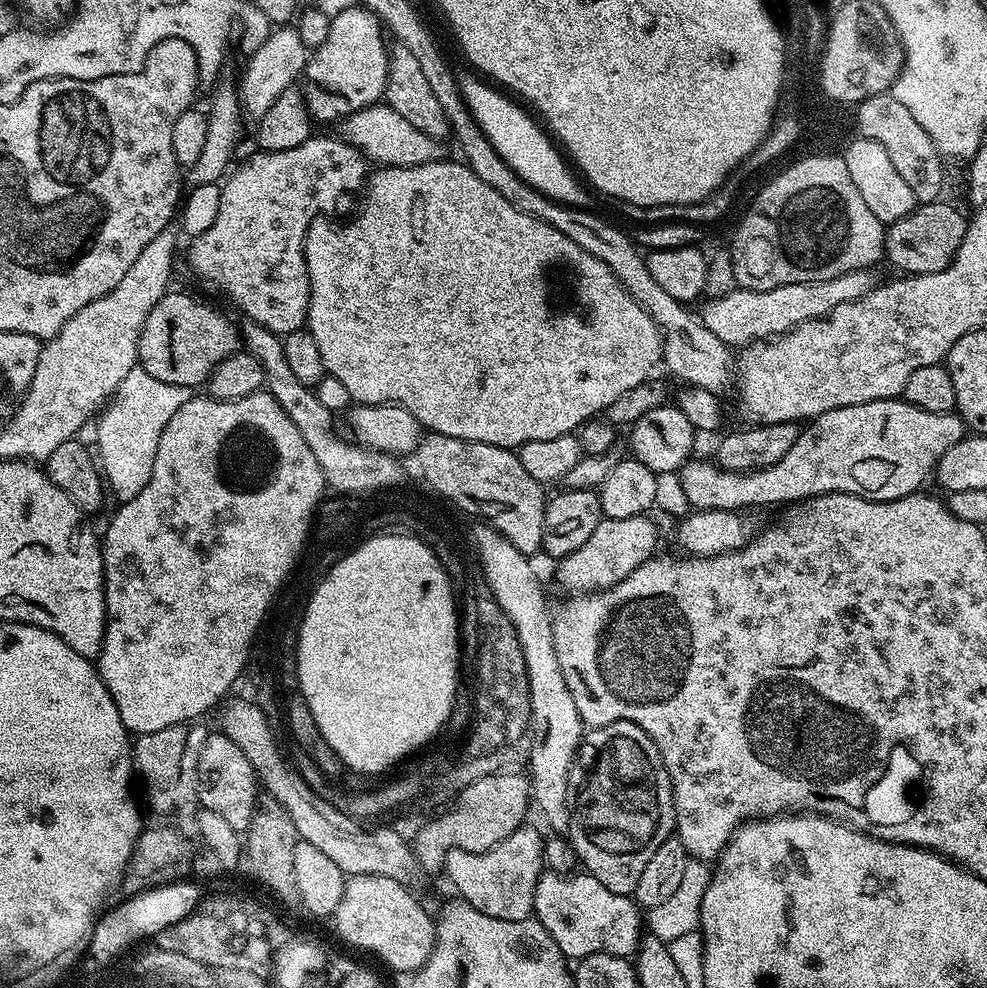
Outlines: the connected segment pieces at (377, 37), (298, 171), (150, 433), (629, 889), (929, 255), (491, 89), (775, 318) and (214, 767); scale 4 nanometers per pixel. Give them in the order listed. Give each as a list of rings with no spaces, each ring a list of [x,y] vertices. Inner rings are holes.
[[[364,7],[344,8],[331,17],[326,40],[309,55],[306,69],[307,79],[316,83],[304,92],[313,121],[338,122],[358,110],[369,108],[383,97],[390,55],[389,45],[384,45],[384,36],[386,38],[381,22]]]
[[[314,134],[302,142],[302,146],[294,146],[294,150],[253,151],[253,156],[241,168],[233,167],[223,181],[222,206],[218,206],[214,226],[189,243],[192,245],[188,248],[188,264],[196,271],[197,278],[225,292],[229,302],[242,315],[248,316],[244,318],[251,323],[277,334],[301,331],[308,319],[310,278],[304,257],[308,227],[321,214],[332,214],[328,212],[334,211],[336,204],[342,203],[347,196],[359,193],[370,175],[369,161],[360,151],[333,136]]]
[[[135,367],[126,374],[119,395],[99,413],[100,425],[96,428],[98,467],[106,481],[109,493],[123,502],[138,498],[150,482],[150,470],[154,470],[154,454],[158,454],[158,438],[166,430],[166,422],[178,414],[178,410],[194,395],[193,389],[174,386],[170,382],[158,382],[142,367]]]
[[[625,720],[585,731],[568,775],[568,809],[570,822],[566,839],[576,851],[583,871],[598,878],[606,890],[632,896],[646,862],[650,862],[654,850],[658,850],[658,846],[662,846],[676,830],[670,774],[662,762],[662,754],[658,754],[658,746],[654,746],[654,738],[650,738],[642,726],[634,726],[634,722]]]
[[[939,199],[929,204],[917,204],[906,218],[898,218],[898,222],[887,225],[884,233],[887,263],[901,268],[901,273],[921,276],[942,270],[956,257],[956,252],[962,246],[962,238],[966,238],[968,220],[954,205],[944,203],[943,199]]]
[[[475,75],[472,76],[462,76],[459,79],[460,93],[463,94],[467,108],[474,114],[475,120],[490,138],[491,144],[498,150],[503,160],[528,185],[534,186],[548,199],[563,204],[565,207],[589,209],[592,206],[590,204],[593,193],[578,176],[577,178],[574,176],[575,171],[566,162],[567,167],[565,166],[561,151],[551,137],[546,132],[545,134],[542,132],[543,127],[538,122],[537,125],[529,114],[520,108],[522,106],[517,101],[512,102],[510,100],[512,98],[505,93],[500,94],[497,87]]]
[[[868,270],[859,272],[841,272],[832,280],[823,280],[817,284],[791,284],[778,286],[774,290],[750,290],[737,287],[734,292],[709,299],[702,311],[706,330],[729,346],[751,346],[757,342],[768,342],[800,324],[811,320],[822,320],[840,304],[851,300],[860,300],[872,291],[873,273]]]
[[[210,734],[206,738],[206,746],[202,746],[202,754],[198,754],[198,798],[200,807],[214,810],[220,817],[229,822],[237,830],[247,829],[255,815],[258,805],[258,781],[254,766],[250,766],[250,758],[234,746],[229,736]]]

